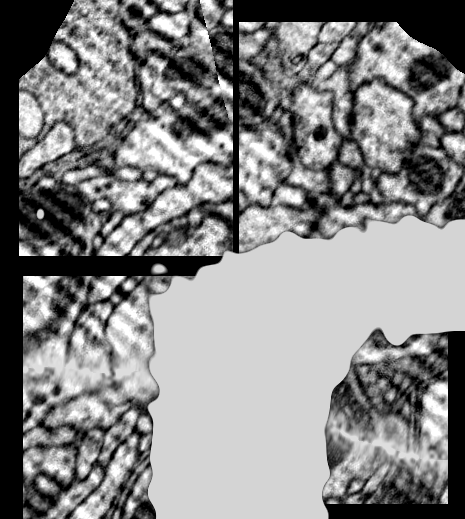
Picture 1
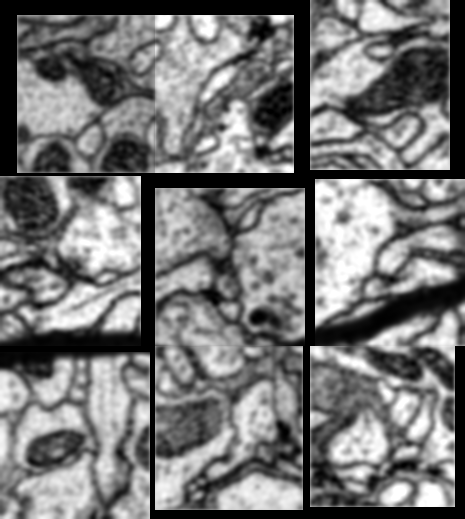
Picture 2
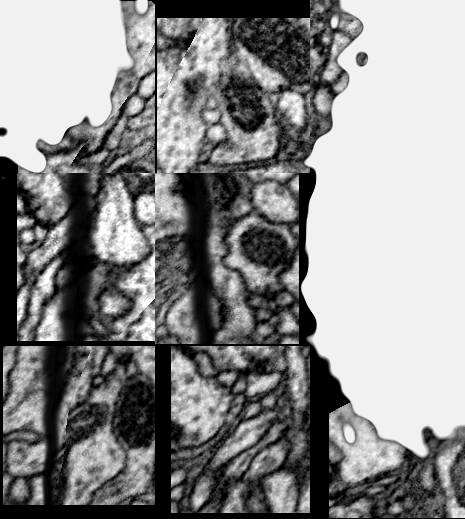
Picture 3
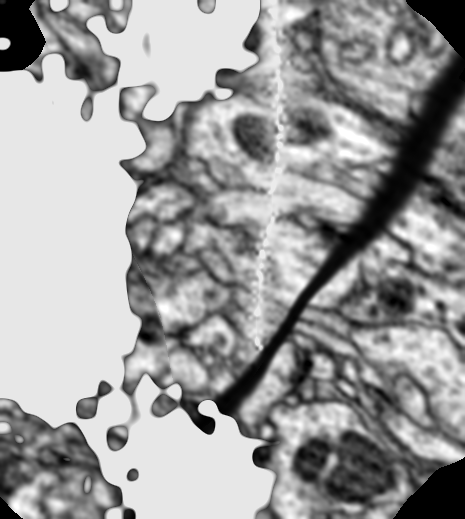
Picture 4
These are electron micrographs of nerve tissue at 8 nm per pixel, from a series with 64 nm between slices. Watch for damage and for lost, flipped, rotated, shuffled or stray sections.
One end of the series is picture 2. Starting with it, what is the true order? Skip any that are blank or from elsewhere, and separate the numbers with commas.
2, 3, 1, 4

